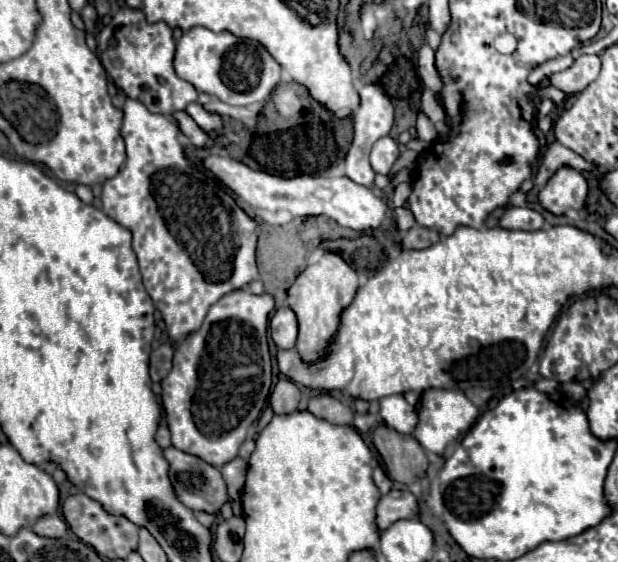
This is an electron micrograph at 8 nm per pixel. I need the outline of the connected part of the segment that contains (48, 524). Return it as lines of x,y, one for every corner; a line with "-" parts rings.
45,515
45,517
37,519
37,523
33,525
33,531
37,535
43,535
43,537
65,537
67,535
67,525
57,515

